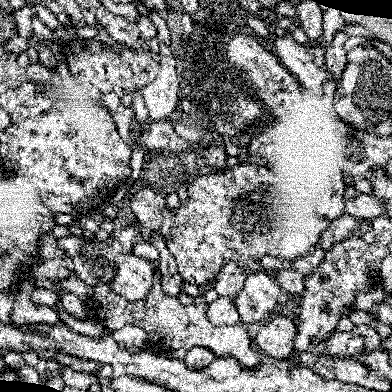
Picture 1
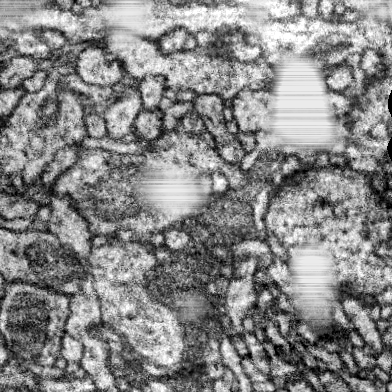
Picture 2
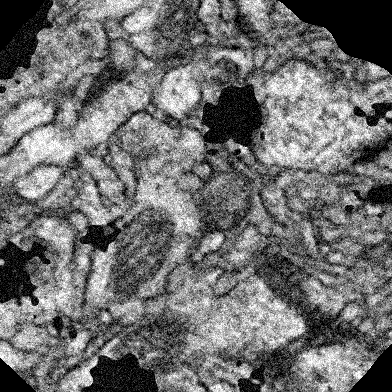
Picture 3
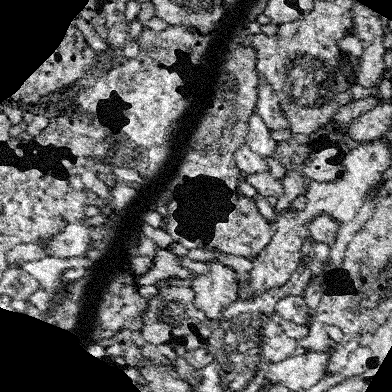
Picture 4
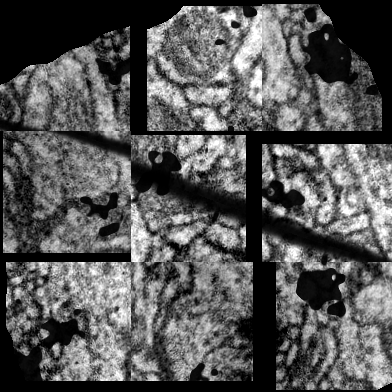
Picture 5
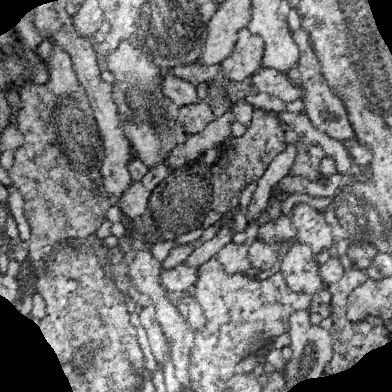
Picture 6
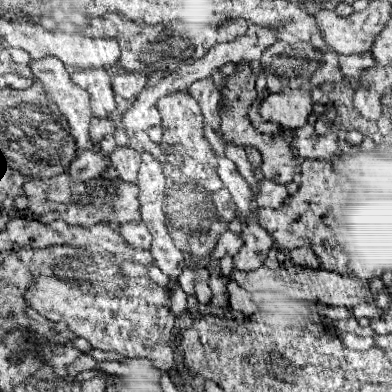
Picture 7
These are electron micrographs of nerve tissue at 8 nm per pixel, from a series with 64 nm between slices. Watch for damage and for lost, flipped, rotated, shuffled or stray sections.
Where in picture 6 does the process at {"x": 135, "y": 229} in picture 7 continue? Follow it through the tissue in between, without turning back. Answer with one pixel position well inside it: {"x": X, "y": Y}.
{"x": 137, "y": 170}

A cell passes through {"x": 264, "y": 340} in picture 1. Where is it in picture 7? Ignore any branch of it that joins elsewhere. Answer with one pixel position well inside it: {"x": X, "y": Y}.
{"x": 98, "y": 83}

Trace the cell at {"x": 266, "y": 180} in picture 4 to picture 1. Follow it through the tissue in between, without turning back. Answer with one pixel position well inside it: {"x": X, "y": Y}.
{"x": 221, "y": 310}

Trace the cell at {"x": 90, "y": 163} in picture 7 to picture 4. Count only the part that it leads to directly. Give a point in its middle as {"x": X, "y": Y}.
{"x": 260, "y": 142}

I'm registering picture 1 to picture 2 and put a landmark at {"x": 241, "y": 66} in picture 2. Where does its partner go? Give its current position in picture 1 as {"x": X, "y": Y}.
{"x": 137, "y": 320}

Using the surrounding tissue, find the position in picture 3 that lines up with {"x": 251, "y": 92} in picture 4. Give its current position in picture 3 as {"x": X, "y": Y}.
{"x": 96, "y": 266}

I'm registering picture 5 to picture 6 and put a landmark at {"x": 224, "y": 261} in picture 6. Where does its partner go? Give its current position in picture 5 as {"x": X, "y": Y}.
{"x": 214, "y": 238}

